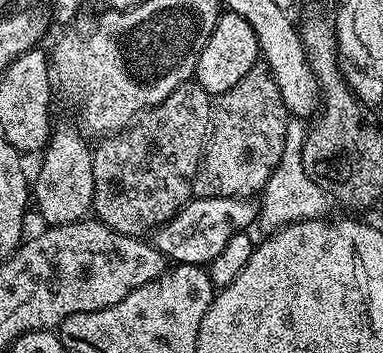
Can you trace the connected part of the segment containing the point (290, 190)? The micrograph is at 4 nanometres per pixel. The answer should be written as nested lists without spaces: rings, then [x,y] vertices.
[[[299,119],[288,120],[285,127],[285,149],[281,151],[281,159],[277,167],[269,175],[265,187],[261,190],[260,197],[263,198],[258,198],[257,201],[259,206],[257,229],[260,229],[260,234],[270,235],[297,221],[317,221],[328,216],[327,193],[321,191],[321,187],[317,187],[317,183],[309,179],[309,175],[305,175],[305,163],[301,163],[305,138],[307,138],[307,129],[304,122]]]

